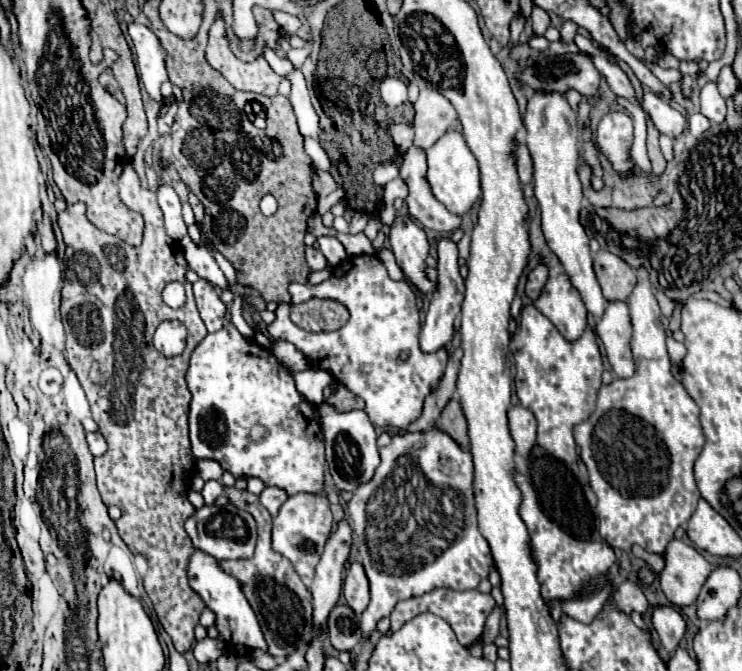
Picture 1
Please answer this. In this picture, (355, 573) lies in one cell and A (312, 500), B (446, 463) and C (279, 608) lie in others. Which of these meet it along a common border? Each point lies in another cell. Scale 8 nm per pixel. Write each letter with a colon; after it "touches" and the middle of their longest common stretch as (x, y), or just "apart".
A: apart
B: touches (368, 586)
C: apart

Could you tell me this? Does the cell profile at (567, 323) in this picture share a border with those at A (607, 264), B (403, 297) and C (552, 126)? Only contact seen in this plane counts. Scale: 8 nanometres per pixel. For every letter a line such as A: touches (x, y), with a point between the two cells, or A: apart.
A: apart
B: apart
C: touches (577, 291)

